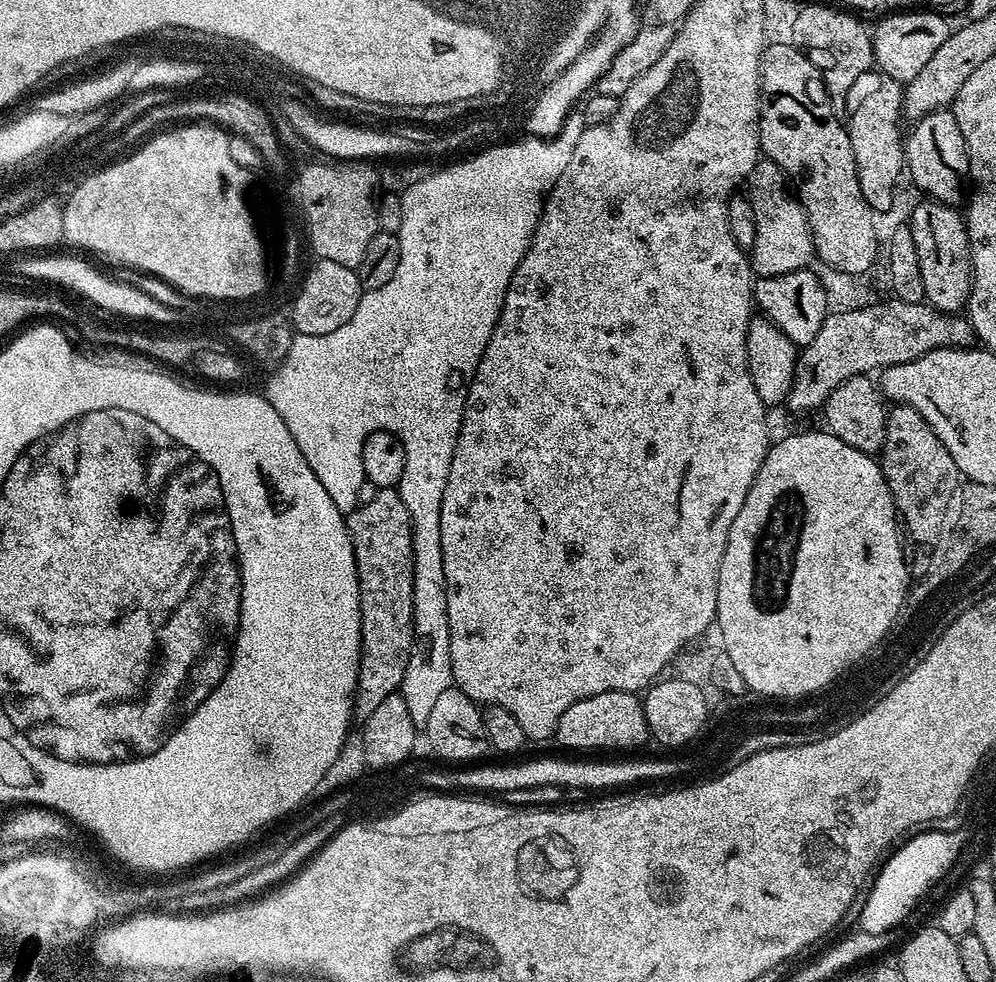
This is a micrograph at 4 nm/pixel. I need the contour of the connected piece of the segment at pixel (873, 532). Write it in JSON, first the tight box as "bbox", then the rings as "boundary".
{"bbox":[715,430,910,698],"boundary":[[[827,430],[800,432],[797,436],[788,436],[785,440],[778,441],[777,444],[775,441],[769,447],[756,481],[746,494],[746,502],[742,502],[742,510],[738,510],[738,518],[734,518],[730,526],[718,574],[715,623],[718,628],[720,624],[720,636],[724,639],[723,651],[730,654],[734,667],[742,673],[749,690],[764,698],[805,696],[816,692],[816,684],[824,684],[833,673],[840,672],[848,661],[860,656],[865,647],[872,644],[874,636],[881,634],[883,628],[888,628],[888,621],[899,614],[910,587],[910,570],[908,574],[908,564],[904,561],[906,548],[900,545],[900,536],[902,540],[896,503],[892,500],[888,483],[884,480],[884,471],[880,469],[875,455],[868,455],[848,446]]]}

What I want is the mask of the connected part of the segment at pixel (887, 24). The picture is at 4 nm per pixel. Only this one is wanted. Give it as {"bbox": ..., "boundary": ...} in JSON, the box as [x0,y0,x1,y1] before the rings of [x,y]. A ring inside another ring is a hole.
{"bbox":[872,10,950,82],"boundary":[[[900,10],[895,14],[888,14],[872,32],[872,54],[874,64],[879,71],[890,78],[907,82],[914,78],[914,74],[922,71],[922,66],[930,62],[934,50],[946,42],[950,25],[940,17],[936,10]]]}

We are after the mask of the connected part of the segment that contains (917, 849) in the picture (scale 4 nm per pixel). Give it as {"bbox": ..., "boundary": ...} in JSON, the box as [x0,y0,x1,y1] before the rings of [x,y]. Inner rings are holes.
{"bbox":[859,830,969,933],"boundary":[[[955,830],[950,832],[930,831],[913,835],[904,846],[899,845],[881,865],[877,871],[873,886],[867,891],[865,904],[860,912],[859,929],[866,933],[884,933],[894,930],[902,918],[911,910],[912,906],[921,898],[922,894],[938,881],[952,866],[962,848],[969,843],[967,832]]]}

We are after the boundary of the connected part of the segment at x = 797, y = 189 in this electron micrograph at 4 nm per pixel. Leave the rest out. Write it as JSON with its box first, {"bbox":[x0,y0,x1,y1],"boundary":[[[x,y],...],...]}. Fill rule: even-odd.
{"bbox":[760,43,876,277],"boundary":[[[791,43],[772,44],[765,47],[764,55],[760,58],[760,150],[767,159],[773,160],[782,171],[785,177],[794,181],[794,192],[800,204],[804,207],[804,213],[808,219],[808,225],[812,231],[812,251],[817,261],[821,260],[821,265],[833,268],[834,270],[844,271],[846,274],[863,277],[872,268],[872,263],[876,260],[876,220],[872,207],[862,198],[862,190],[858,186],[858,174],[856,173],[856,163],[854,162],[854,150],[850,146],[848,129],[836,117],[834,101],[828,95],[824,79],[820,77],[820,71],[809,62],[808,57],[799,48]]]}

